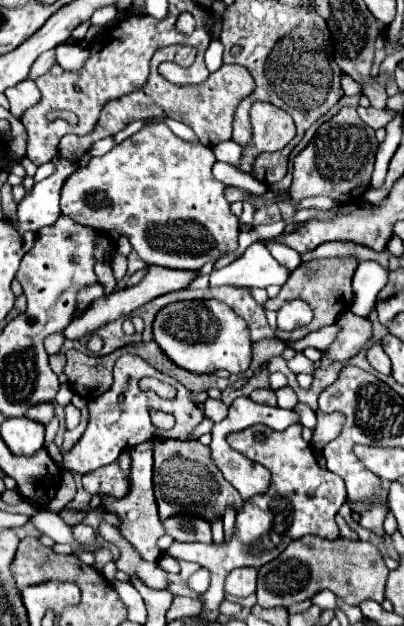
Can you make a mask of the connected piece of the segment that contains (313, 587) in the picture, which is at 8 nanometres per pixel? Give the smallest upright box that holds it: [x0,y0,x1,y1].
[256,535,388,607]

